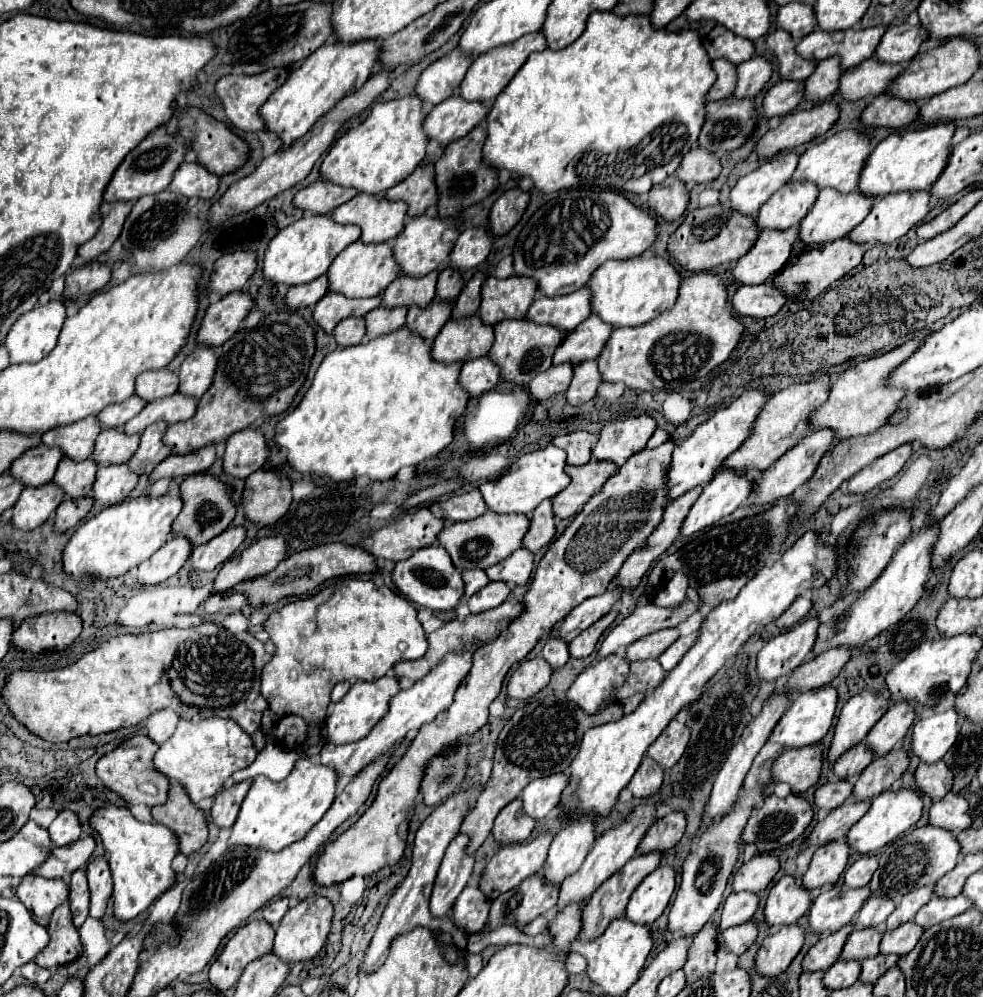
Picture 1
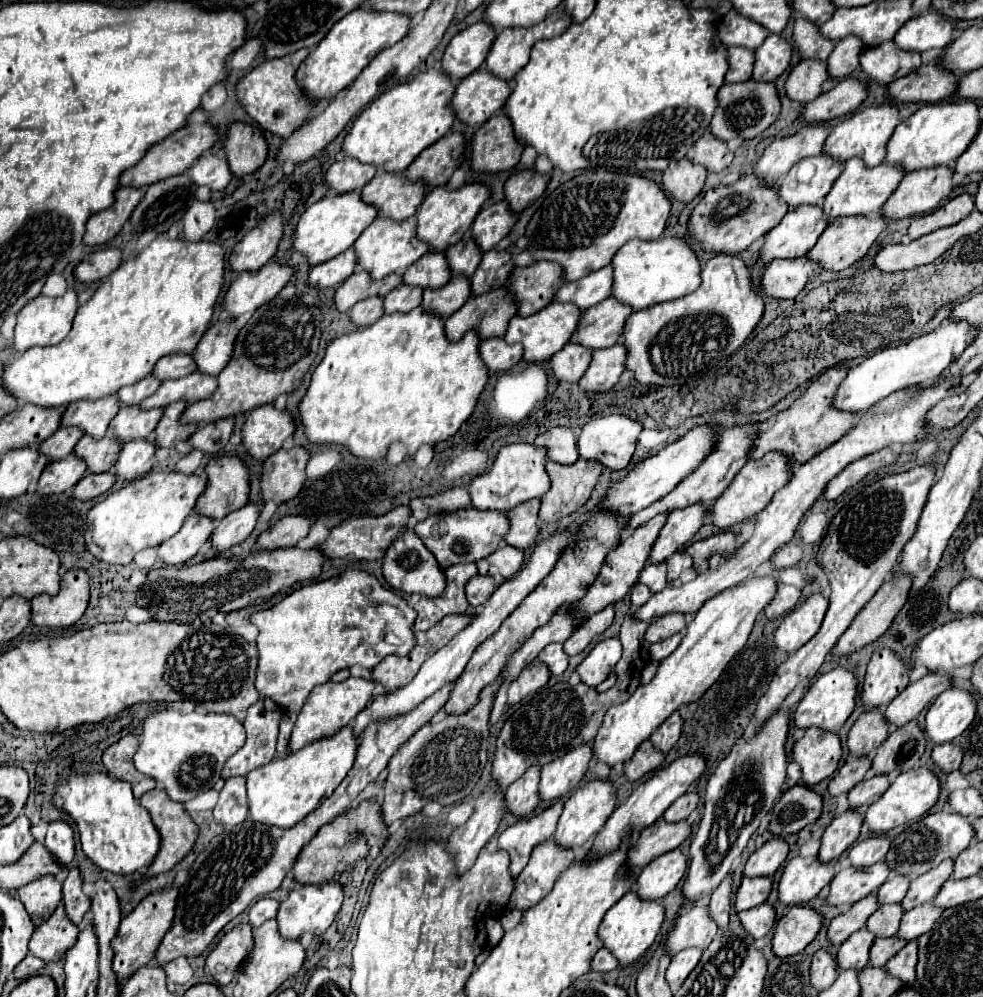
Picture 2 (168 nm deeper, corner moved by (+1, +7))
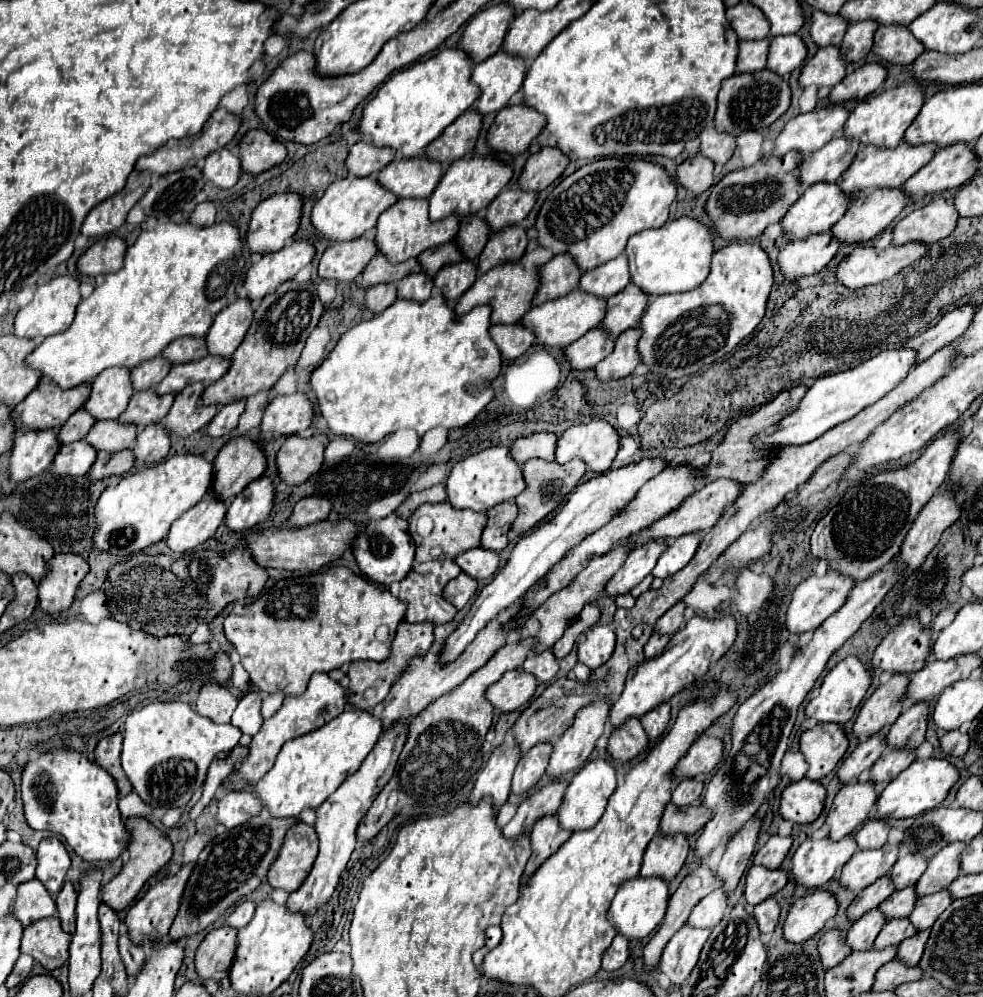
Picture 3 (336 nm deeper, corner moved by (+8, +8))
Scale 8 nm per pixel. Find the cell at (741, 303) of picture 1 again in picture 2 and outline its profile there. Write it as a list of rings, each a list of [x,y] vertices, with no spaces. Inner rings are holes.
[[[808,256],[772,260],[762,276],[762,290],[770,298],[796,298],[812,274],[818,274],[820,266]]]

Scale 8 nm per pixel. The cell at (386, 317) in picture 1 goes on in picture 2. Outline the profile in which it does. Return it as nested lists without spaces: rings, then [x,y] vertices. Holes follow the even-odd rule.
[[[406,284],[394,288],[384,298],[384,310],[386,310],[386,314],[392,314],[392,312],[410,312],[412,308],[420,306],[422,292],[424,292],[422,288],[410,288]]]

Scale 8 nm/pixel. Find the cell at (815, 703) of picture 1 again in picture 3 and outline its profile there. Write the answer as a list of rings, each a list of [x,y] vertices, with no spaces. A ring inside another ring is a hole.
[[[847,657],[845,661],[835,665],[825,675],[825,681],[819,687],[819,693],[807,703],[805,715],[813,717],[813,719],[817,719],[821,723],[831,721],[831,723],[837,723],[837,725],[845,725],[855,715],[861,699],[867,693],[869,683],[871,683],[871,673],[865,669],[865,665],[857,657]]]

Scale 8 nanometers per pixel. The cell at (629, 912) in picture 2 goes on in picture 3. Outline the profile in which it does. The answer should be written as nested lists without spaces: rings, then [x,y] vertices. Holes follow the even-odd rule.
[[[635,877],[619,887],[619,891],[617,891],[617,895],[607,911],[607,921],[625,939],[639,941],[639,939],[647,937],[661,923],[665,909],[667,909],[667,901],[669,901],[669,891],[667,891],[667,883],[663,879],[659,879],[659,877],[651,877],[651,879]]]

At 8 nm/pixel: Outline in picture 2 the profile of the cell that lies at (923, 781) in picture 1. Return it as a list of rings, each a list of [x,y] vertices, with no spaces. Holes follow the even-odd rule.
[[[952,742],[938,744],[932,752],[932,760],[944,770],[944,772],[954,772],[962,764],[962,748],[958,748]]]

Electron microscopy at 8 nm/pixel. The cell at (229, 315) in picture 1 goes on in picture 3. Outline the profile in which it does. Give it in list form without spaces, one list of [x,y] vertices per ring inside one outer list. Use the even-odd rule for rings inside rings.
[[[293,241],[289,247],[283,247],[271,255],[263,255],[253,263],[243,279],[245,297],[253,307],[261,299],[273,293],[281,283],[295,277],[295,273],[305,267],[315,255],[315,249],[307,241]]]

